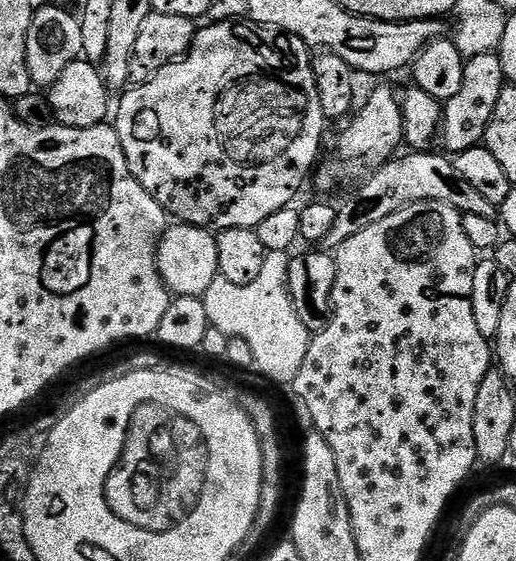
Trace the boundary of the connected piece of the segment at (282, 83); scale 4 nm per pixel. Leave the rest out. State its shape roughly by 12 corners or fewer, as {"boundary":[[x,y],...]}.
{"boundary":[[208,22],[120,94],[141,189],[254,229],[316,170],[301,37]]}

